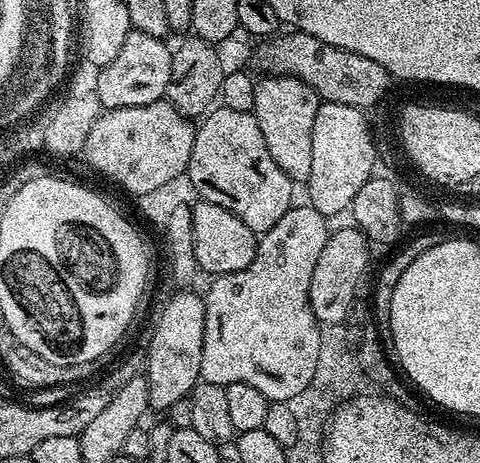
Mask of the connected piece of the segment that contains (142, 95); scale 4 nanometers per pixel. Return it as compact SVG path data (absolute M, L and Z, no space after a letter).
M131 30L127 38L123 38L119 54L115 54L115 58L111 58L106 68L96 73L95 85L102 109L147 106L165 96L167 86L171 82L173 57L170 45L167 46L165 43L160 36L143 34L136 30Z

